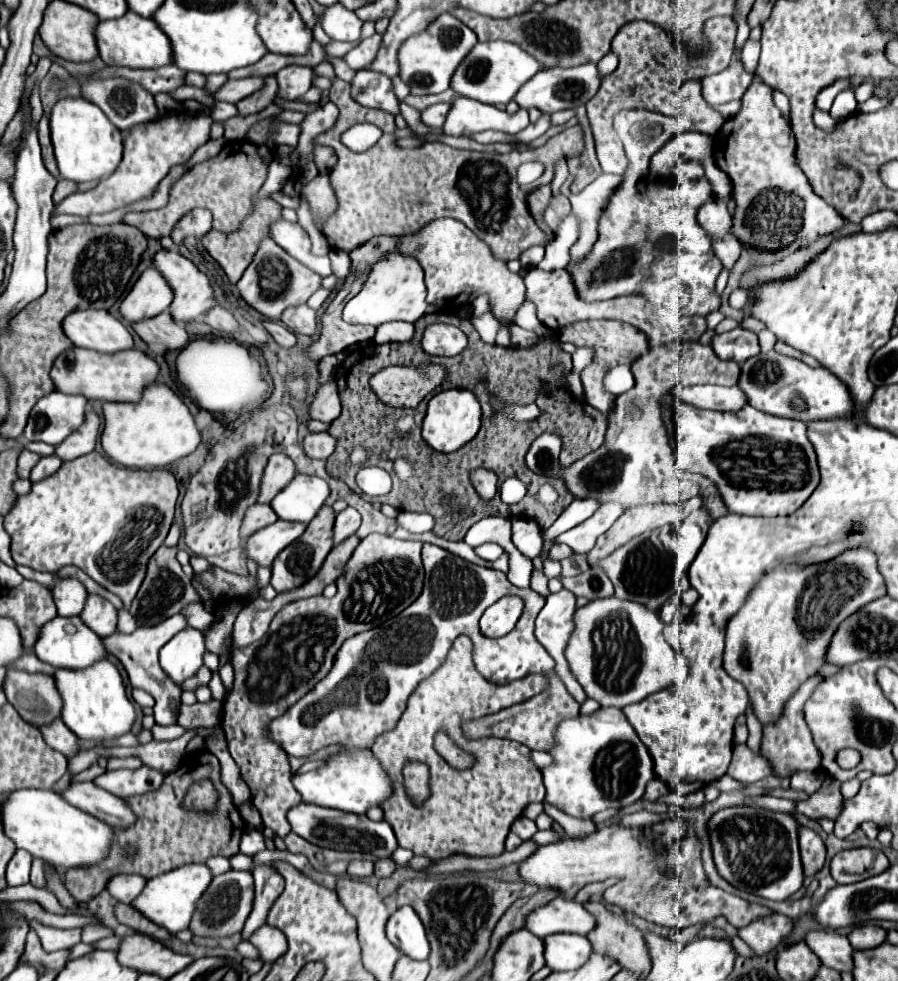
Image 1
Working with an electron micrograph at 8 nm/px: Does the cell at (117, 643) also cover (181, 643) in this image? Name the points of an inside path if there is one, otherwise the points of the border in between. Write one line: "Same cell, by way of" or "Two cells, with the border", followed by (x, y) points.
Two cells, with the border (173, 683), (169, 681), (168, 677), (165, 677), (165, 672), (161, 669), (159, 653), (164, 644), (167, 644), (187, 626)

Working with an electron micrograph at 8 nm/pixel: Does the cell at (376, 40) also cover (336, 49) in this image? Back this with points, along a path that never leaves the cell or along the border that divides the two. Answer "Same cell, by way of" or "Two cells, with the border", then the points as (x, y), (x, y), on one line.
Two cells, with the border (342, 59), (360, 41)

